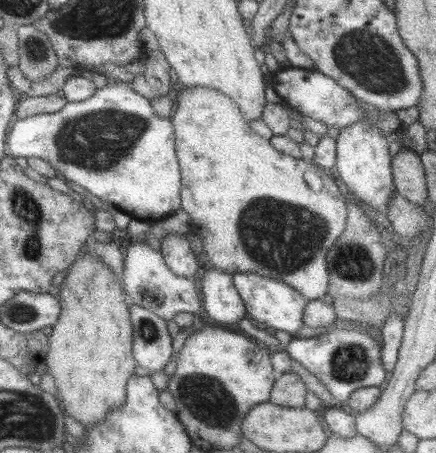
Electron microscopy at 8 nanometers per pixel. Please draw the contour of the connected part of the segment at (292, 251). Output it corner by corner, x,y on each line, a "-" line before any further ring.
185,88
179,91
177,96
178,107
173,112
171,123
176,137
176,156
182,175
181,199
182,208
190,215
191,225
204,243
203,260
206,267
225,273
255,272
261,277
283,281
287,286
295,289
297,293
309,300
321,300
327,295
329,289
329,270
327,270
327,251
333,247
333,243
345,231
348,211
346,201
348,194
344,186
338,181
334,173
327,172
321,166
315,165
311,160
295,158
292,155
281,153
275,149
270,140
257,135
252,130
250,122
240,112
239,106
224,93
213,88

